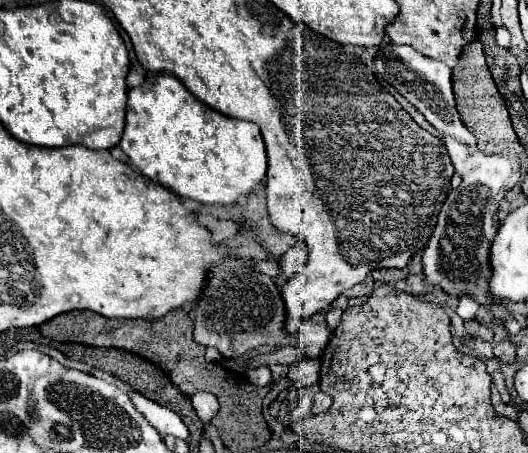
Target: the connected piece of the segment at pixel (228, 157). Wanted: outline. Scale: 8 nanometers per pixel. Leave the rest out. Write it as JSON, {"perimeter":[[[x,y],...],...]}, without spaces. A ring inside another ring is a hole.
{"perimeter":[[[161,73],[157,77],[147,79],[143,85],[129,89],[125,131],[119,141],[119,147],[131,159],[131,163],[149,179],[175,191],[181,197],[189,197],[209,205],[233,205],[239,195],[251,193],[251,189],[255,189],[255,185],[267,173],[265,143],[259,127],[243,119],[227,117],[207,107],[203,101],[197,101],[197,97],[189,93],[187,87],[175,75]]]}

